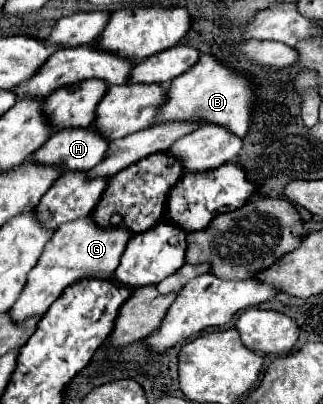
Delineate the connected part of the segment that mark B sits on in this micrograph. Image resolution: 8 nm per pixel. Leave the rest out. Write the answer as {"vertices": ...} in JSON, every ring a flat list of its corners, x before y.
{"vertices":[[203,54,193,68,189,68,171,82,165,102,161,104,153,124,193,120,197,124,219,124,225,126,229,132,235,132,235,136,245,136,251,124,253,104,255,88,251,86,249,78,223,66,211,54]]}

